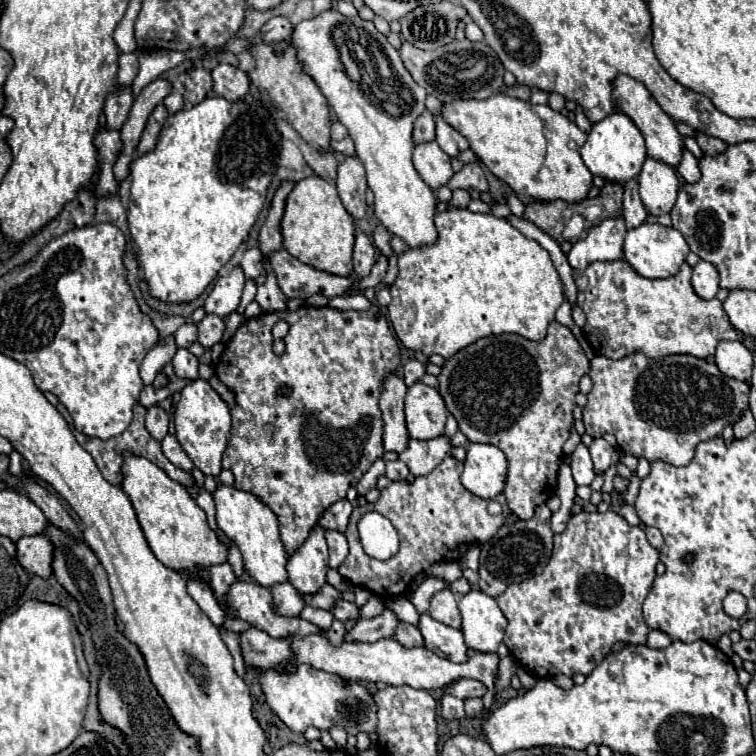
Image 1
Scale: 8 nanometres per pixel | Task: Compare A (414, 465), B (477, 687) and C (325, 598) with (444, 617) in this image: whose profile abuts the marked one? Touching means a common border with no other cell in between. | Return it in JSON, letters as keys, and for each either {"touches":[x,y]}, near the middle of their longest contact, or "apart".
{"A":"apart","B":"apart","C":"apart"}

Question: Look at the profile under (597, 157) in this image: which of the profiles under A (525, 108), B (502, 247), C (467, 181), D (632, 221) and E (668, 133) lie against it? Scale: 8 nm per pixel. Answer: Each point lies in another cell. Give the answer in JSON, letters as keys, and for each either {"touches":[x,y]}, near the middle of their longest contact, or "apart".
{"A":{"touches":[582,158]},"B":"apart","C":"apart","D":{"touches":[630,179]},"E":{"touches":[638,129]}}

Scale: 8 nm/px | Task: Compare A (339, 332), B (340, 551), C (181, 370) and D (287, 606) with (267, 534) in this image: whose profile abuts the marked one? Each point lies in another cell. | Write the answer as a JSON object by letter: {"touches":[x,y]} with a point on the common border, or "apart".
{"A":{"touches":[267,508]},"B":"apart","C":"apart","D":{"touches":[278,583]}}

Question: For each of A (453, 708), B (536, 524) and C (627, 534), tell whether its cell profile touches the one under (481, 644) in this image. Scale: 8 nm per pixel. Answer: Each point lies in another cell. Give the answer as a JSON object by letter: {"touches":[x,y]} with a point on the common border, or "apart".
{"A":"apart","B":{"touches":[485,593]},"C":{"touches":[504,617]}}

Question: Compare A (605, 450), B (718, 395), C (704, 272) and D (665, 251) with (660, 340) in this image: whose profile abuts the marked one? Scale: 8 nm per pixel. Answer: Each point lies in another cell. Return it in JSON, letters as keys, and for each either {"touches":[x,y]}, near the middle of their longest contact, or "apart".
{"A":"apart","B":{"touches":[651,357]},"C":{"touches":[694,288]},"D":{"touches":[651,277]}}

